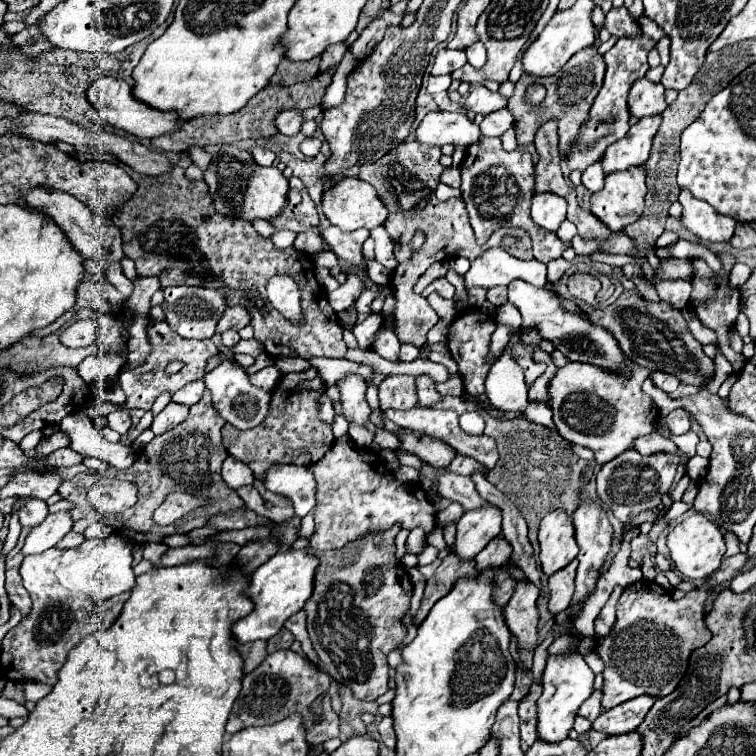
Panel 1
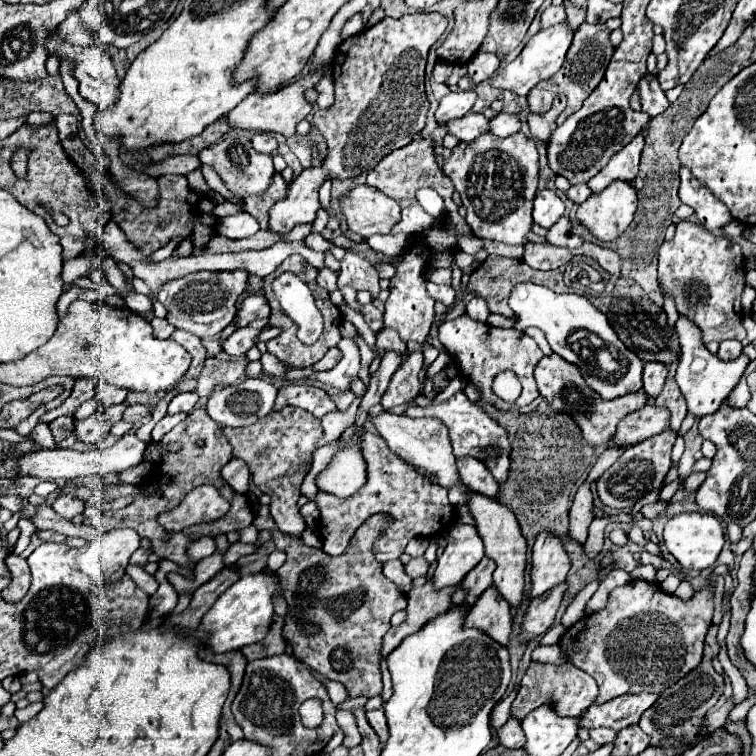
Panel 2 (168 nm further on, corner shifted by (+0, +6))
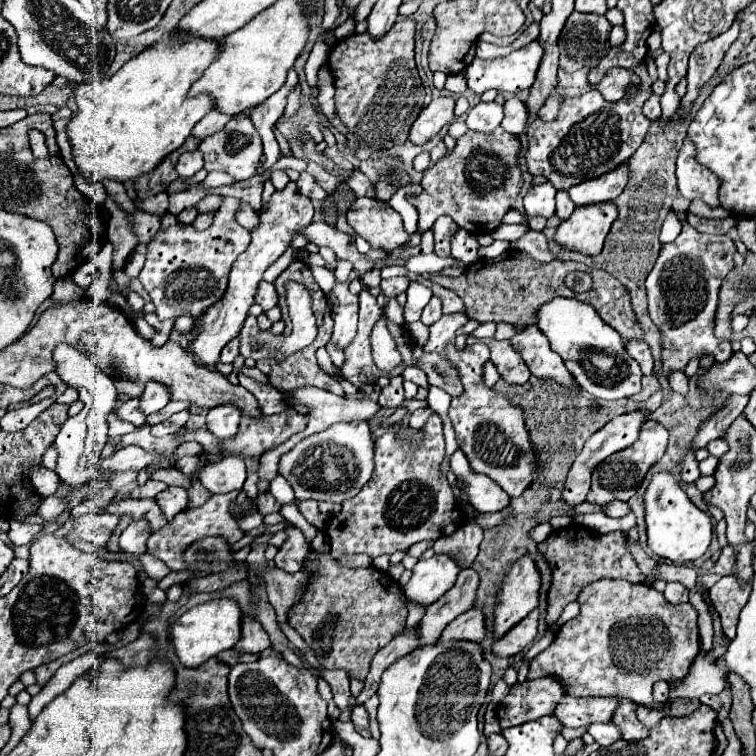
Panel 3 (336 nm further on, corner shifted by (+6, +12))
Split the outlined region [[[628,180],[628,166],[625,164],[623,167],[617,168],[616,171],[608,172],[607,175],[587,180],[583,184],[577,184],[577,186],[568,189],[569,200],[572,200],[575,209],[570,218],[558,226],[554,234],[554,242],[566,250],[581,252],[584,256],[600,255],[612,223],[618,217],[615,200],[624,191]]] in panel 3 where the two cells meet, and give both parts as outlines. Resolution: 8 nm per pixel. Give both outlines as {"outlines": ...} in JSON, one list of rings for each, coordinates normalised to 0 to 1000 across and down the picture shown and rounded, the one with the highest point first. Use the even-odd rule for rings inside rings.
{"outlines":[[[[829,217],[804,228],[803,231],[776,238],[771,243],[751,250],[753,265],[761,274],[776,274],[783,270],[813,269],[815,262],[825,253],[831,242],[832,228]]],[[[813,269],[761,274],[754,288],[738,299],[733,320],[772,339],[794,337],[800,315],[816,287]]]]}

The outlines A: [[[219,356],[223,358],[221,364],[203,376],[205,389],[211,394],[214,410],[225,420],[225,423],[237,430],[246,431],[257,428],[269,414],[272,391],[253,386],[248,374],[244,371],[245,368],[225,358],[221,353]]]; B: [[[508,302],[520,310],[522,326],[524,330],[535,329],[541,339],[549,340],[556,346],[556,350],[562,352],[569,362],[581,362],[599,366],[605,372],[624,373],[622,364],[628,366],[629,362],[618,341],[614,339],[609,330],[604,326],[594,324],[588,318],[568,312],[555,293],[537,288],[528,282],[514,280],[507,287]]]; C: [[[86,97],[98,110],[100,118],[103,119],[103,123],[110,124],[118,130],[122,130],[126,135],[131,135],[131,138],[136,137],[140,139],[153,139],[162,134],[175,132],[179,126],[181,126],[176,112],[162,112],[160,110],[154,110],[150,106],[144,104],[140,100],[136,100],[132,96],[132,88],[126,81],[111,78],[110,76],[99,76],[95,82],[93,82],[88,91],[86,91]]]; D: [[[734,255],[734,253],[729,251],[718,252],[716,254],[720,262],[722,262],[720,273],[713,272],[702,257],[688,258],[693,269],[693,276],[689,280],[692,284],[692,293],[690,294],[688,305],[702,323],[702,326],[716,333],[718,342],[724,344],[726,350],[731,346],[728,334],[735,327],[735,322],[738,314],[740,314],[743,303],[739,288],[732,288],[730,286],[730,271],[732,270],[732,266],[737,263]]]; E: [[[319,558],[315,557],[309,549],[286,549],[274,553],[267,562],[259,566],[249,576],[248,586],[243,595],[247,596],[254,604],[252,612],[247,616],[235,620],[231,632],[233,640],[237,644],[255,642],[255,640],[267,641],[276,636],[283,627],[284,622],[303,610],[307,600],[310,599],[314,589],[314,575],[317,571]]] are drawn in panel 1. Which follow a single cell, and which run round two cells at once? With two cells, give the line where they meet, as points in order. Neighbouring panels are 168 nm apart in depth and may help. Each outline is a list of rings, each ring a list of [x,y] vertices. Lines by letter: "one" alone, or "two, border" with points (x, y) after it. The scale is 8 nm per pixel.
A: one
B: one
C: one
D: one
E: one

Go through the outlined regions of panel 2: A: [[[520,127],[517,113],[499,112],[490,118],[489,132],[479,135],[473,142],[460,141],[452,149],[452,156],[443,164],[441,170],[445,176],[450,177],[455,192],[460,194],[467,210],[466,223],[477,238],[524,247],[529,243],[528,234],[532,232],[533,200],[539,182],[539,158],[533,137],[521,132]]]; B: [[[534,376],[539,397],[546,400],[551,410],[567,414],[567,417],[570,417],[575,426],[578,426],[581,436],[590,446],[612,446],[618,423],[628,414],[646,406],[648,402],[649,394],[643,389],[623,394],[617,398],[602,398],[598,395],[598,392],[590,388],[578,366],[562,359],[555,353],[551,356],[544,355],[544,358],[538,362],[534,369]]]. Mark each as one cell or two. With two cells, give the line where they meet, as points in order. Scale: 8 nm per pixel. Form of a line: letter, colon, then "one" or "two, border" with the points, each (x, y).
A: two, border (519, 131), (515, 131), (507, 136), (495, 135), (489, 132)
B: one

